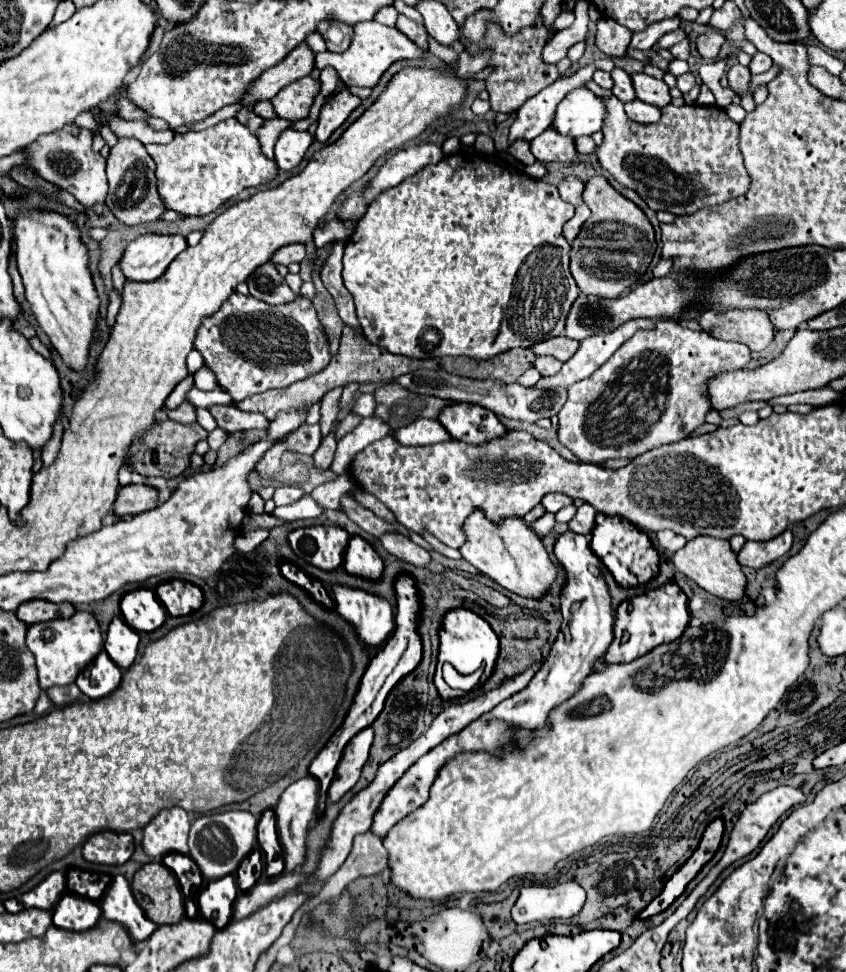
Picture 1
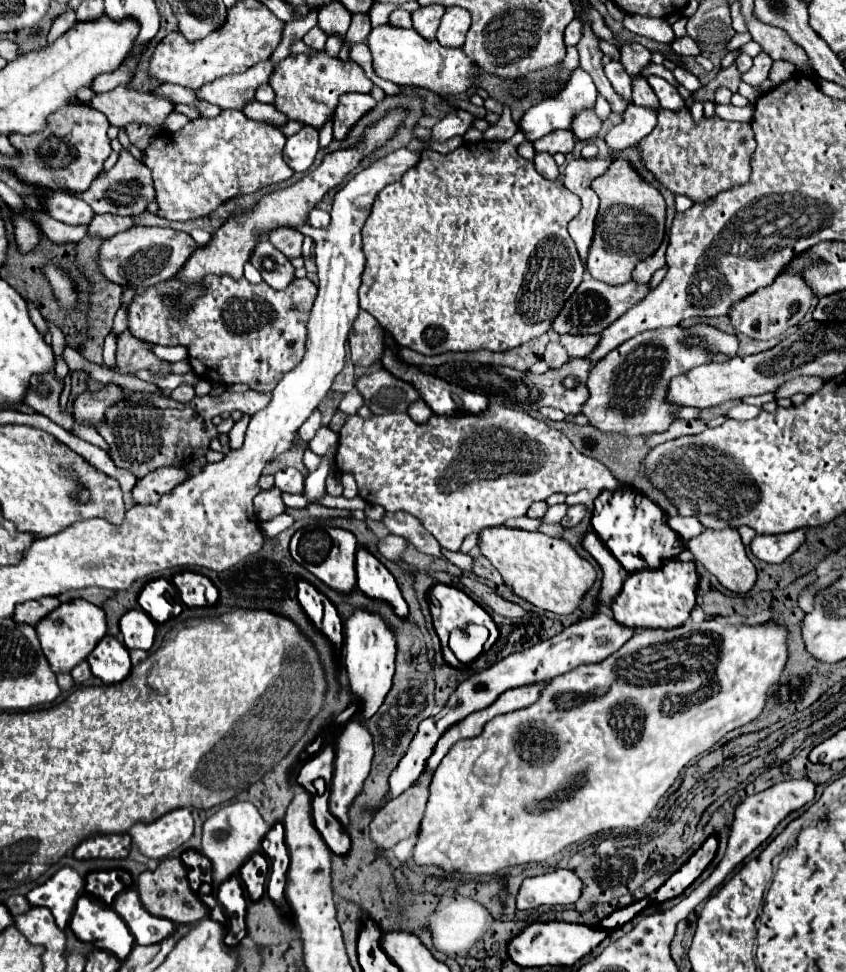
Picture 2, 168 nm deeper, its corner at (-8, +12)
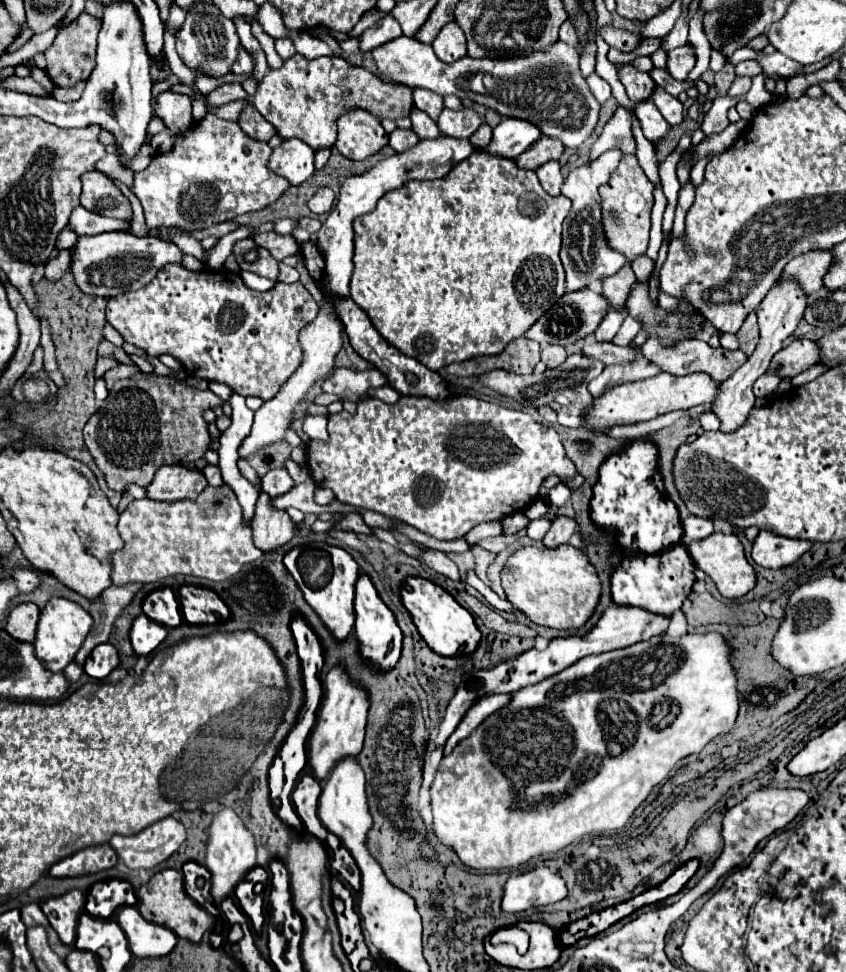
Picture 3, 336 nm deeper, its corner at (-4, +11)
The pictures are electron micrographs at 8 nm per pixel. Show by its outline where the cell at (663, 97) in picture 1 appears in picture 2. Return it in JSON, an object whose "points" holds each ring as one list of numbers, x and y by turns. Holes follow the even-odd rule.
{"points":[[648,76,648,84,650,84,652,90,656,92,662,108,680,110,680,108,684,106,684,100,682,100,682,96,678,94,678,90,676,90,670,82,666,82,664,78,660,78,660,76]]}

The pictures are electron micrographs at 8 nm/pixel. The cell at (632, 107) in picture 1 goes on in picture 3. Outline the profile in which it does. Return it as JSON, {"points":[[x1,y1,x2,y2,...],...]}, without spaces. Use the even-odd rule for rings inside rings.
{"points":[[618,149,606,151,598,161,574,169,568,175,566,183,562,185,562,195,572,201,572,209,564,219,562,249,560,249,560,259,566,273,566,293,590,287,592,283,598,283,618,273,626,265,626,257,614,251,606,241,602,227,602,199,598,193,598,187,610,179,610,173,616,169,620,157,622,153]]}

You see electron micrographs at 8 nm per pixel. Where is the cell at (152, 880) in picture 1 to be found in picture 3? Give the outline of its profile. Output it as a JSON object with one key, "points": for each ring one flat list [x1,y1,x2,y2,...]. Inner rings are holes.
{"points":[[164,869,164,871,156,873,146,885,140,887,138,911,146,921,162,925,162,927,170,929,176,937,186,939,190,943,200,943,204,933,210,931,214,925,214,917,188,897,188,893,184,889,184,875,174,869]]}

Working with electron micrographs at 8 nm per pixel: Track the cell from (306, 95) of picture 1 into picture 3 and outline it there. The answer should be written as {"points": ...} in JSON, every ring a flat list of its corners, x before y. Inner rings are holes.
{"points":[[302,55,290,57,280,69,270,69,258,91,252,97,256,109,274,125,278,137,298,137,314,151,332,149,336,143,336,121,352,109,364,109,378,121,406,117,412,103,412,89,408,85,384,81,364,67,352,67,340,57,320,57,306,61]]}

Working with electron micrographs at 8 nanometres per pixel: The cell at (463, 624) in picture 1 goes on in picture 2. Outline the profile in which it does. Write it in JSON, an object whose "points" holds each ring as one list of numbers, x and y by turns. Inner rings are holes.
{"points":[[436,584,430,590,428,600,430,600,432,618,434,618,434,628,442,642,444,660,454,668,458,668,458,662,448,648,448,636,452,630,464,630,472,624,478,624,478,626,484,626,490,630,490,634,492,634,490,642,496,638,496,634,500,634,492,616,478,602,474,602,466,592,462,592,458,588,452,588,446,584]]}

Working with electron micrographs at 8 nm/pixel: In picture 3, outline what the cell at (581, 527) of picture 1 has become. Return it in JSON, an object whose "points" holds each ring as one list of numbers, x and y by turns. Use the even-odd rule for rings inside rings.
{"points":[[556,517,556,519,552,521,550,531,544,535,542,543,544,543,544,547,554,549,554,547,558,547,558,545,568,543,570,537,574,535,574,531,576,531,576,521,574,521,574,519,568,519,568,517]]}

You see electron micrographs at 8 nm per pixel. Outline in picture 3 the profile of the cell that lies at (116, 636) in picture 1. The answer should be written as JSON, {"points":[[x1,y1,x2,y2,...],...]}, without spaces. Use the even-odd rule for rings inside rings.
{"points":[[140,615,132,625,132,647,136,655,150,655,164,639,168,637,168,629,150,621,146,615]]}

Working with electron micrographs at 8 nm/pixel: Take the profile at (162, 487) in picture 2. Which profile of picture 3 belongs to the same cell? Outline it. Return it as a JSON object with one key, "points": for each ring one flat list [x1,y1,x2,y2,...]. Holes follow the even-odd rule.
{"points":[[182,465,162,467,150,487,146,487,148,497,156,501,194,501,206,487,206,477,202,471,192,471]]}

